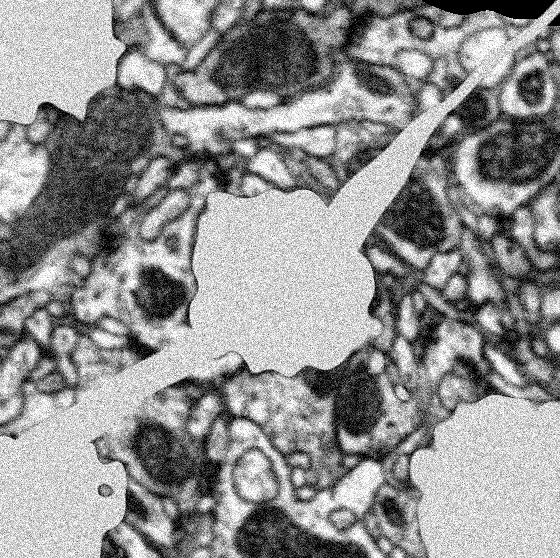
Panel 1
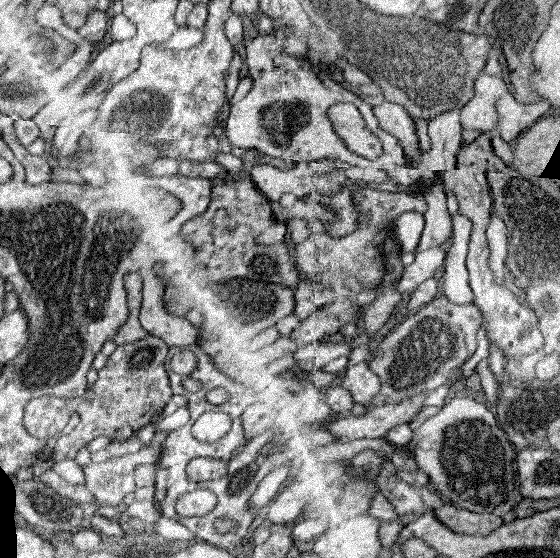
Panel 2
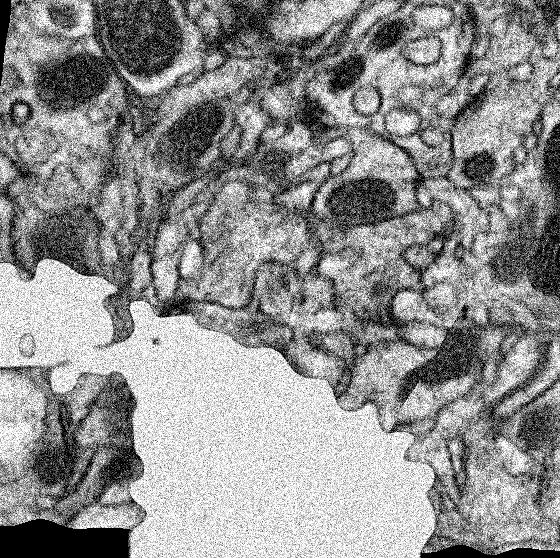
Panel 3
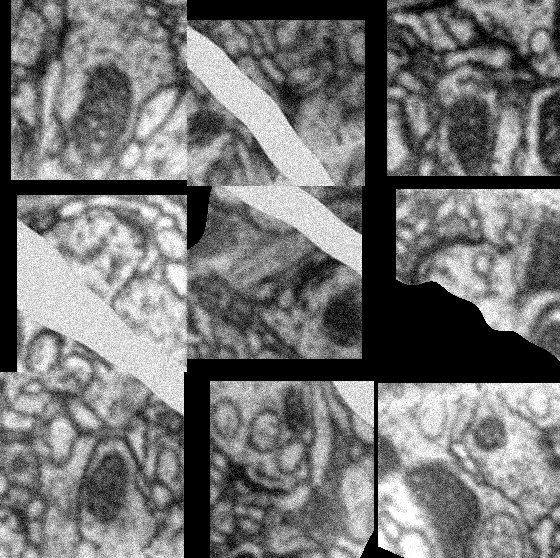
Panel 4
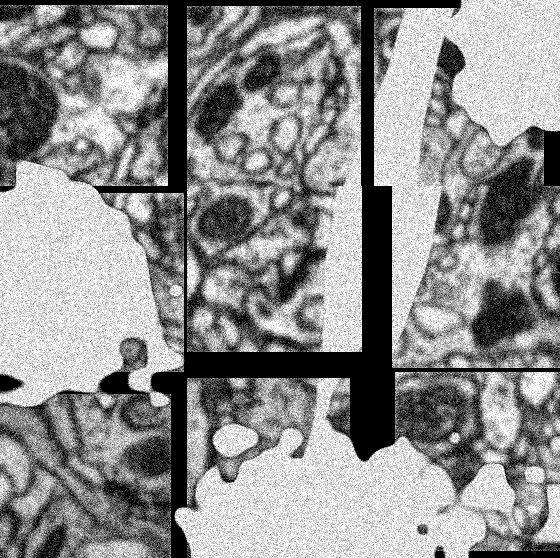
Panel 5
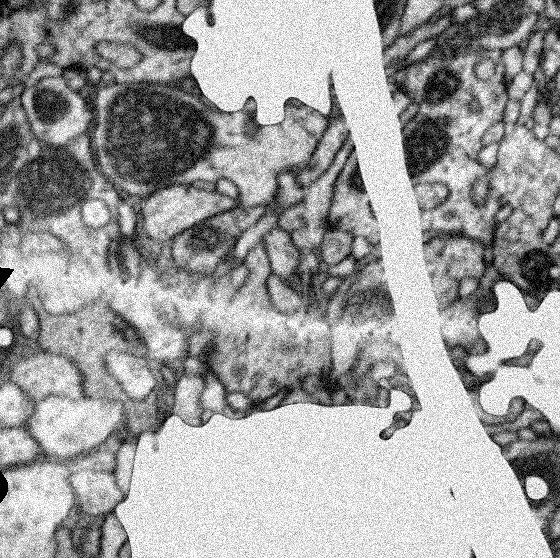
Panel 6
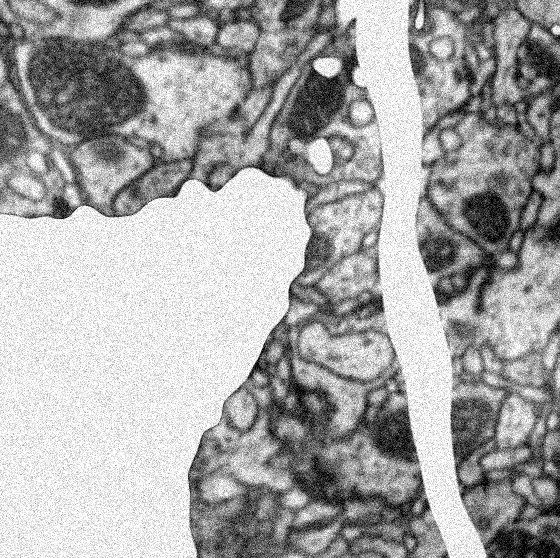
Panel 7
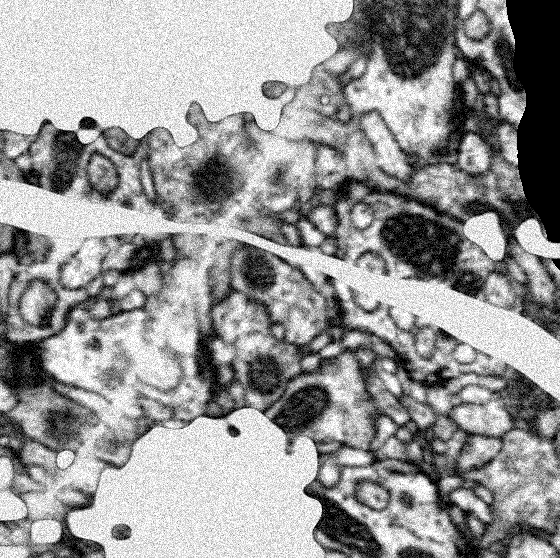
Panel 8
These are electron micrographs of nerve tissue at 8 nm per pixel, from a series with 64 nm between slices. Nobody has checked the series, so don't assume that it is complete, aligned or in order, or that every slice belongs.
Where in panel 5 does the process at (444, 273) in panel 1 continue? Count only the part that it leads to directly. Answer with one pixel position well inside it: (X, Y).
(141, 204)

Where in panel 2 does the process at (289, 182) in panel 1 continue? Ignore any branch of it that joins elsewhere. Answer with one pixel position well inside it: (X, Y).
(437, 228)

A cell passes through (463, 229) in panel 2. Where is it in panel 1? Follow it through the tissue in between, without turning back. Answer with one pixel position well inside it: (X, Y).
(318, 142)

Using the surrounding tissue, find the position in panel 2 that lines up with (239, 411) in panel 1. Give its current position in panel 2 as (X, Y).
(220, 188)

